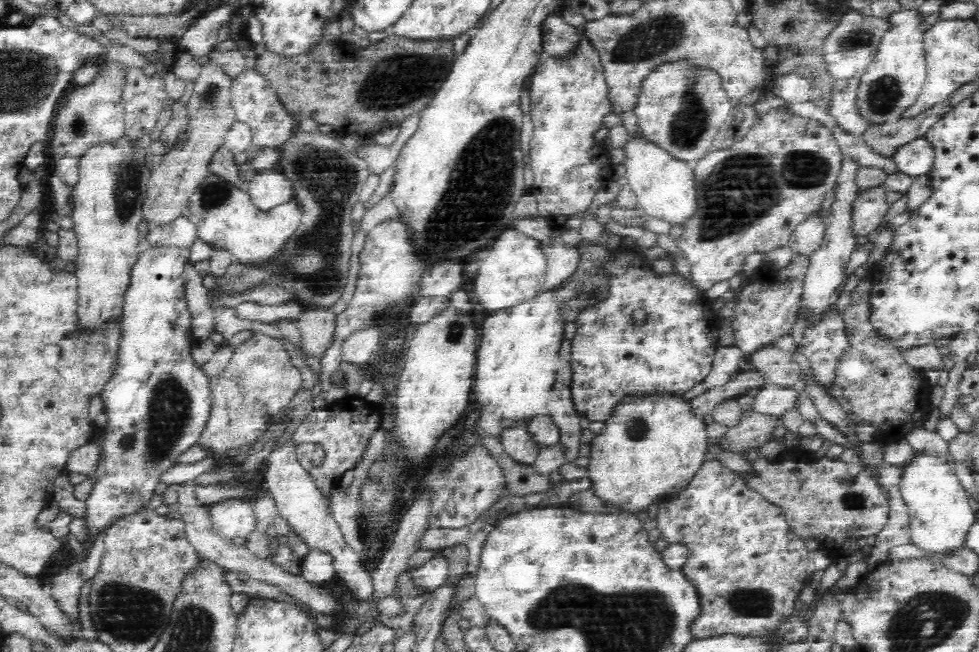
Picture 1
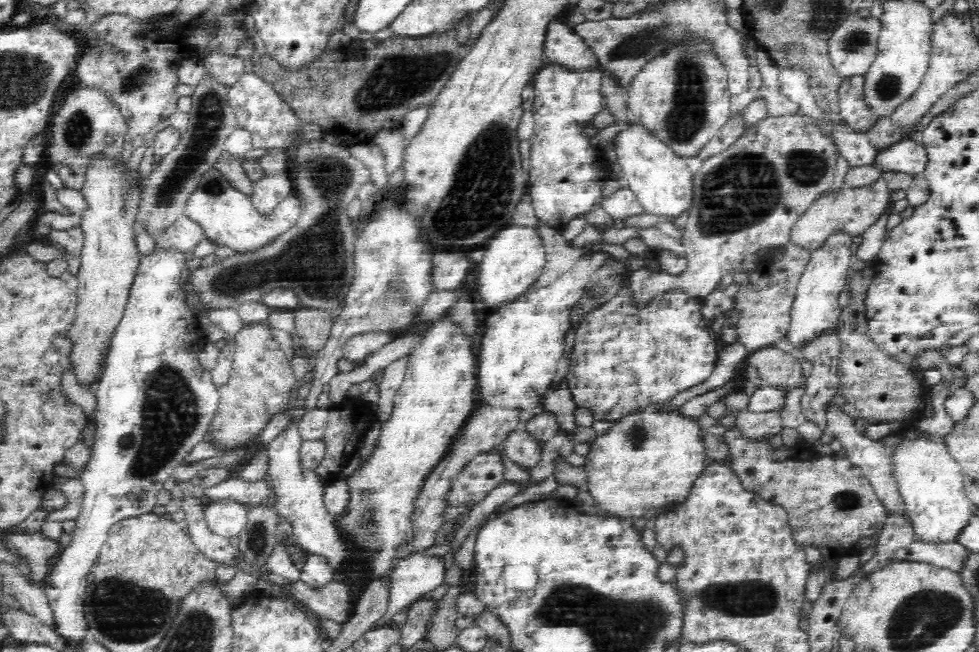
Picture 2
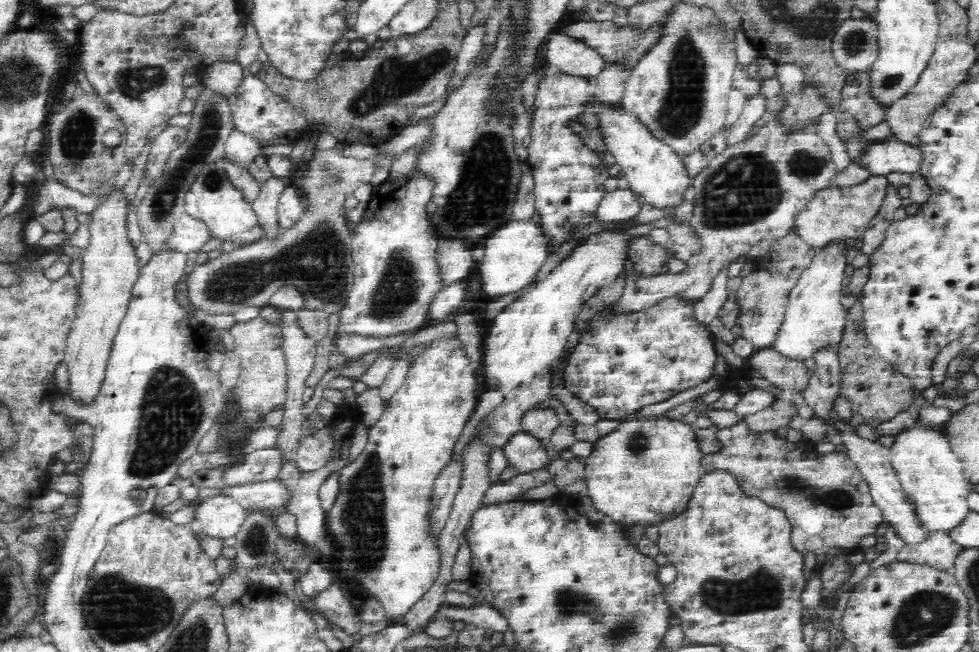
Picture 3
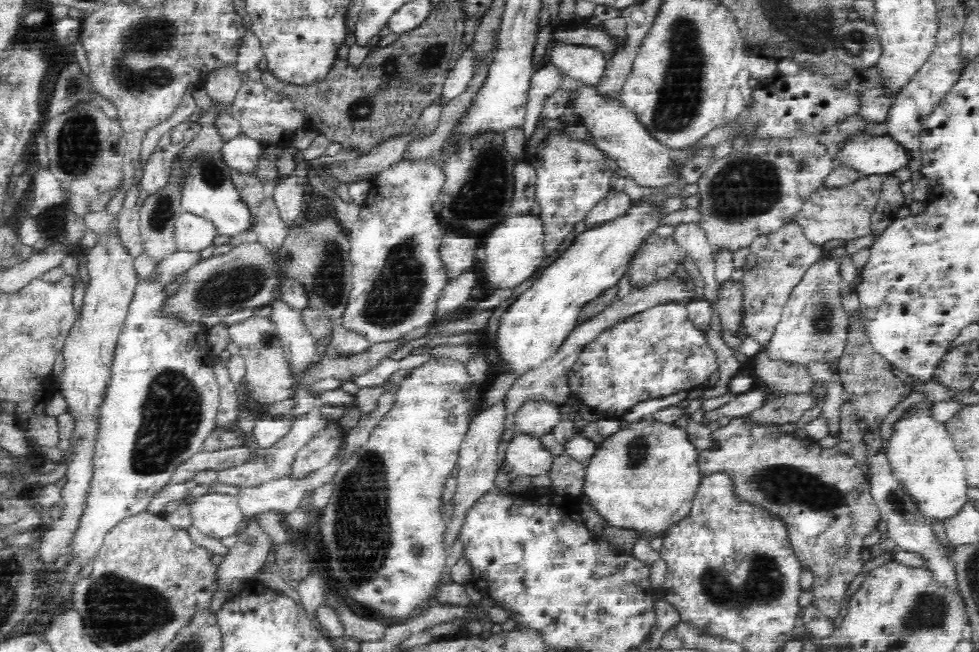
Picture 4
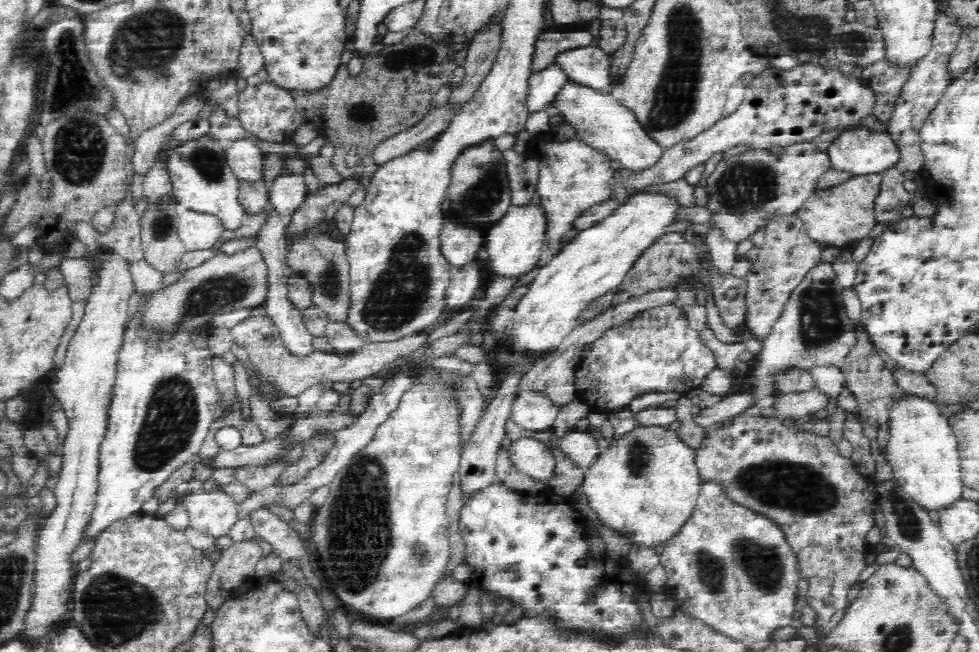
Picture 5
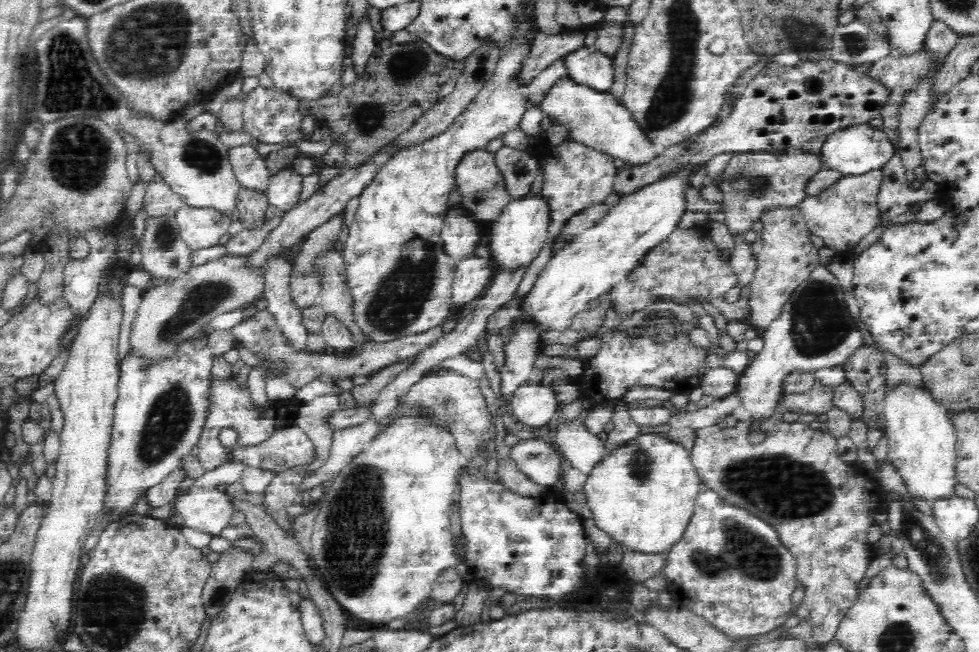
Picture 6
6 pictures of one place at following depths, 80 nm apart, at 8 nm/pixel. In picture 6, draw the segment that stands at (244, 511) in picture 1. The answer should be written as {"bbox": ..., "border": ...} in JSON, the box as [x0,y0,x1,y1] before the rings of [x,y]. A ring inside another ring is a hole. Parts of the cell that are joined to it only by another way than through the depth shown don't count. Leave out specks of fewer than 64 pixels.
{"bbox":[175,486,236,537],"border":[[[191,486],[188,490],[177,495],[175,508],[181,514],[184,527],[204,532],[212,537],[219,536],[226,527],[231,526],[233,514],[236,509],[233,499],[225,492],[224,488],[204,488]]]}

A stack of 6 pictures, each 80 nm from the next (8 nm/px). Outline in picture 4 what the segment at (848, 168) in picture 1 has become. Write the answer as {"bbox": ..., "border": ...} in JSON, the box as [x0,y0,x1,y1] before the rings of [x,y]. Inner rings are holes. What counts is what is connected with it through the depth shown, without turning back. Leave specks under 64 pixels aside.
{"bbox":[764,249,849,365],"border":[[[825,249],[822,256],[807,268],[784,305],[772,340],[764,348],[772,359],[803,365],[812,361],[839,360],[846,347],[849,326],[849,315],[840,301],[844,285],[839,266],[840,259],[829,258]]]}

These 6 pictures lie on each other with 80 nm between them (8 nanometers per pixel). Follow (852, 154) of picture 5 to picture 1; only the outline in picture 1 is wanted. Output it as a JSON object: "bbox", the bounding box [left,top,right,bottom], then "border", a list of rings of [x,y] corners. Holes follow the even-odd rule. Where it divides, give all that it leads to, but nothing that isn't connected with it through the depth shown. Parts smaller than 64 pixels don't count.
{"bbox":[892,136,934,178],"border":[[[926,136],[904,144],[892,154],[896,167],[910,177],[916,178],[928,175],[934,166],[934,147]]]}

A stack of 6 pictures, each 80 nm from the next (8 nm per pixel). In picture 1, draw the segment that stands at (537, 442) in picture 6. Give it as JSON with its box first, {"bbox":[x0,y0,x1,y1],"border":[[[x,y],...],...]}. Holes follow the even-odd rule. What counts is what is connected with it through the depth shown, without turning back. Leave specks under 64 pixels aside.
{"bbox":[499,425,541,465],"border":[[[527,425],[502,429],[499,438],[505,451],[520,464],[532,465],[541,450],[528,432]]]}

